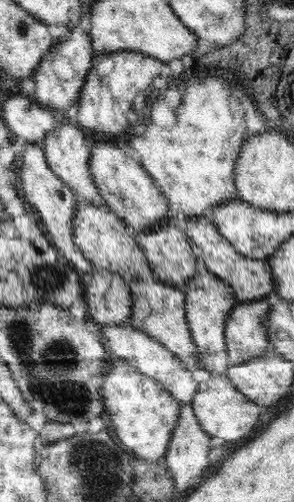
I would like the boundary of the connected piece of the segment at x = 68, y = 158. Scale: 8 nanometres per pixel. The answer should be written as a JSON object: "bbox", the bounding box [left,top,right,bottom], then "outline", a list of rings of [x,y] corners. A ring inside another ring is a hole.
{"bbox":[41,118,106,207],"outline":[[[62,118],[62,122],[56,130],[52,130],[51,134],[45,136],[45,140],[41,142],[43,151],[45,151],[45,159],[49,163],[49,168],[57,175],[65,185],[69,185],[77,196],[82,197],[89,203],[101,207],[106,205],[104,198],[101,197],[91,169],[89,169],[89,160],[91,160],[91,144],[86,130],[76,125],[72,121],[67,121]]]}

